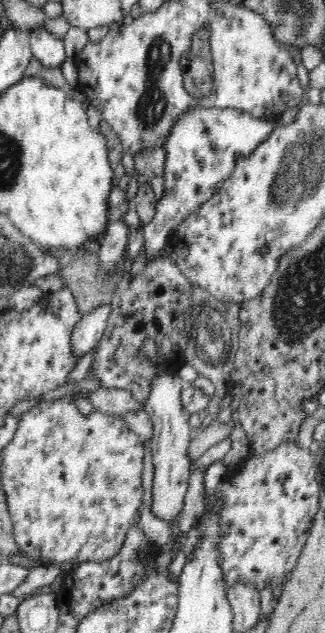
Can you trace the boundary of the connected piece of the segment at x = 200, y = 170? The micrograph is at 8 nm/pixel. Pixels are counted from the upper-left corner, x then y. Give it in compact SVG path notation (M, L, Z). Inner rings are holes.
M200 106L184 114L174 125L162 148L166 151L164 194L156 202L156 214L143 229L147 262L166 253L168 232L198 210L228 180L240 158L250 156L272 132L273 120L260 119L239 109Z

